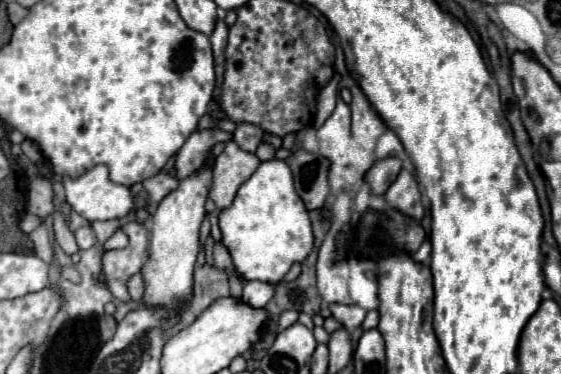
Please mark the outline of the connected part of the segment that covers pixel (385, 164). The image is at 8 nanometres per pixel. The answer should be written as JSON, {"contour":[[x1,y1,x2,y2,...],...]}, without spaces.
{"contour":[[387,156,377,164,373,164,373,168,365,176,365,180,371,184,371,194,383,196,389,184,393,184,393,180,397,178,399,170,401,170,401,160,397,156]]}

